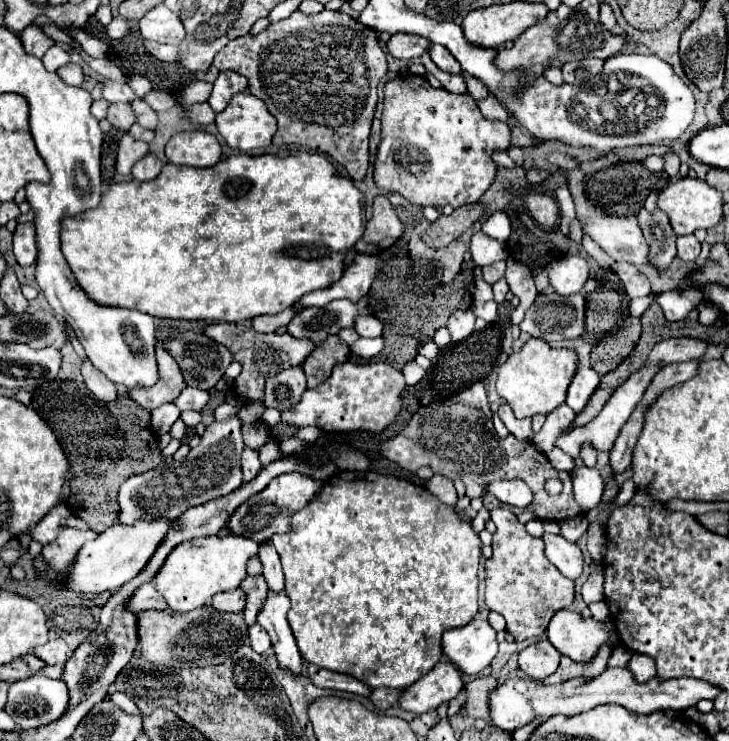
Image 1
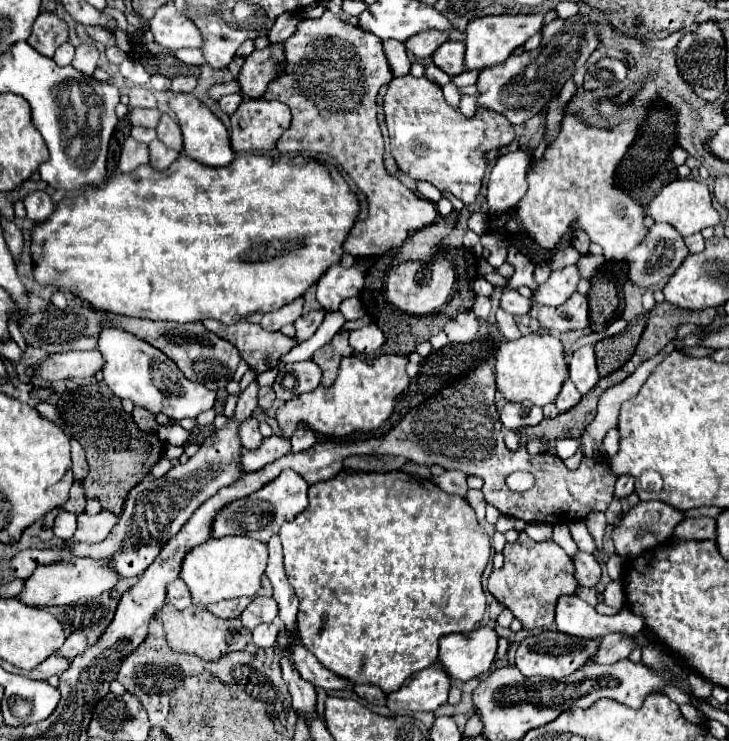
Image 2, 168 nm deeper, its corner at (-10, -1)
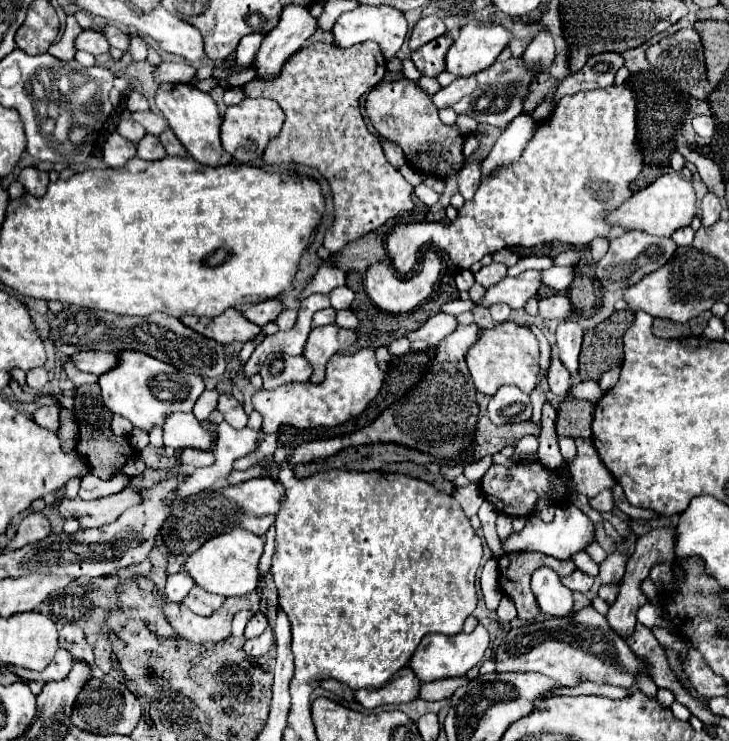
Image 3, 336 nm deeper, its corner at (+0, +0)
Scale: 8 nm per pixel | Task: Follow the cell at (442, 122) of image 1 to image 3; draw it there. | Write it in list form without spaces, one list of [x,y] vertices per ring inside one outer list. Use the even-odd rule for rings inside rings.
[[[380,81],[366,99],[366,115],[380,137],[386,137],[398,143],[406,155],[406,159],[420,171],[438,175],[442,179],[452,177],[464,165],[462,159],[462,143],[466,135],[460,135],[456,127],[448,127],[438,119],[438,109],[428,101],[428,93],[424,93],[414,81]]]

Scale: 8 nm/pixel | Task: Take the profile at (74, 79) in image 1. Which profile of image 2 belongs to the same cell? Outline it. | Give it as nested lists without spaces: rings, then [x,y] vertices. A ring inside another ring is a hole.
[[[80,44],[76,48],[76,56],[72,60],[72,66],[86,74],[86,76],[94,76],[94,70],[98,66],[98,50],[94,44]]]

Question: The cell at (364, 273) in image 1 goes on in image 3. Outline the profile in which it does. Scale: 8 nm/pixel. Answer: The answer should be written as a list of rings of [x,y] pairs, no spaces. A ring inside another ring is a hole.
[[[268,299],[268,301],[260,301],[260,303],[254,303],[254,305],[244,307],[244,309],[242,309],[242,315],[244,315],[248,321],[256,323],[258,327],[264,327],[266,323],[274,321],[280,311],[282,311],[280,301]]]

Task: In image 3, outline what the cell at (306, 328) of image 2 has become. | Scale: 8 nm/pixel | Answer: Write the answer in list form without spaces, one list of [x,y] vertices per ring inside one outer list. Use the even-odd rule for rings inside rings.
[[[284,309],[284,311],[276,317],[274,323],[278,325],[280,331],[288,331],[288,329],[292,329],[292,325],[296,323],[296,311],[294,311],[294,309]]]

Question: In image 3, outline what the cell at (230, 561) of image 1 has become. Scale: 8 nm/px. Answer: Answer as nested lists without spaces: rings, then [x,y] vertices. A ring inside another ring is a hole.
[[[232,529],[230,533],[216,535],[208,539],[194,555],[186,557],[186,569],[208,593],[216,593],[222,597],[236,597],[246,595],[258,587],[258,565],[264,553],[264,537],[254,535],[246,529]]]

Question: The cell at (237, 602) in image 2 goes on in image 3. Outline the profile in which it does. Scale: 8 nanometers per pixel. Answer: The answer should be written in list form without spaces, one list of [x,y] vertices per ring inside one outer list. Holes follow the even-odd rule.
[[[194,585],[190,589],[190,593],[184,597],[184,605],[198,615],[212,615],[222,603],[224,603],[224,597],[208,593],[208,591],[200,589],[198,585]]]

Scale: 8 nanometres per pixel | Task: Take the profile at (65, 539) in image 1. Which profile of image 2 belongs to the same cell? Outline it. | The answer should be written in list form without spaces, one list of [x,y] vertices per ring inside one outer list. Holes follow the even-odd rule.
[[[102,510],[100,514],[78,514],[78,530],[70,540],[66,540],[68,548],[76,543],[98,544],[106,540],[112,526],[118,522],[118,516]]]

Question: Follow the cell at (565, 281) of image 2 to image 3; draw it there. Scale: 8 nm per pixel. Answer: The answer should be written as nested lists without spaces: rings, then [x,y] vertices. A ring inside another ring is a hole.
[[[526,271],[518,277],[504,277],[498,283],[490,285],[480,299],[480,307],[490,307],[494,303],[506,303],[512,309],[524,307],[524,303],[536,295],[540,289],[540,273]]]

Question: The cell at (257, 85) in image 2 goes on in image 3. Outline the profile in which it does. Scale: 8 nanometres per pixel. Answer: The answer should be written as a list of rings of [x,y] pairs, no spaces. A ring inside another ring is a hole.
[[[286,5],[280,13],[278,25],[266,33],[262,47],[256,55],[254,65],[258,65],[258,77],[268,79],[280,73],[286,59],[298,51],[308,37],[316,31],[316,17],[310,13],[308,7],[302,5]]]

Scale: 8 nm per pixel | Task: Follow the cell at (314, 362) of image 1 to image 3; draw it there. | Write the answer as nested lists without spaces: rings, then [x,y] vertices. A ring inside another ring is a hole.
[[[334,323],[314,327],[308,335],[306,347],[304,347],[304,357],[312,363],[314,373],[310,377],[312,383],[320,383],[324,379],[324,369],[326,363],[332,355],[348,349],[356,341],[356,333],[352,329],[342,329]]]

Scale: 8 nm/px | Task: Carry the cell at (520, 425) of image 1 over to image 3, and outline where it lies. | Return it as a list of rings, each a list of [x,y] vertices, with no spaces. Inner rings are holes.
[[[502,385],[488,403],[488,417],[494,425],[522,423],[532,415],[530,395],[516,385]]]

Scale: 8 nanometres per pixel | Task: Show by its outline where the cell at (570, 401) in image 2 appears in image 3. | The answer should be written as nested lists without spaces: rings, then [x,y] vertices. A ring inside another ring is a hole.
[[[556,349],[552,351],[552,361],[548,367],[548,385],[550,385],[550,391],[556,395],[566,395],[572,385],[572,375],[564,367],[564,363],[558,359]]]

